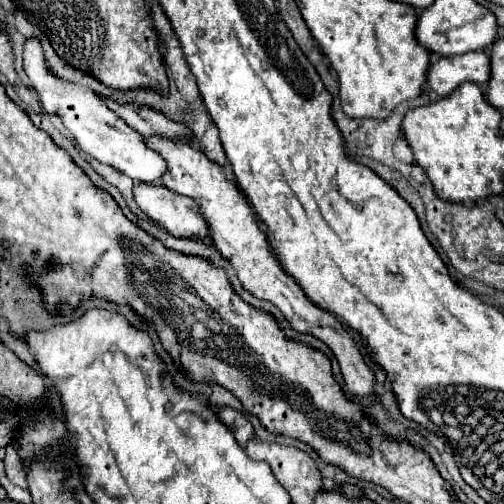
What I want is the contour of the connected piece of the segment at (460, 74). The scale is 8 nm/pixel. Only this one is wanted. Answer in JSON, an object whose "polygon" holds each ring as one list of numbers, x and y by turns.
{"polygon":[[472,51,456,57,440,57,430,65,428,85,440,95,448,97,458,85,472,81,486,87,490,79,490,57,486,51]]}

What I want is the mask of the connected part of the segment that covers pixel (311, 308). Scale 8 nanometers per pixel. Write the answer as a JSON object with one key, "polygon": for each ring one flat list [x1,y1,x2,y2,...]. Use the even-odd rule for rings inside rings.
{"polygon":[[150,135,150,137,144,137,144,143,150,149,158,151,166,159,168,169,160,177,160,183,164,187,168,187,180,195,192,197,196,201,196,205,202,211,202,217,208,227,212,243,218,247,218,251,226,259,232,261,242,285,250,293,254,293,256,297,268,299,274,305,278,305,282,315,292,323,292,327,296,331,310,333,310,335,318,337,320,341,324,341,334,351,340,371,342,371,342,377,344,377,344,383,350,393,354,393,362,399,378,399,376,375,370,369,370,365,364,361,356,341,350,337,350,333,344,329,344,325,332,313,326,313,310,297,306,297,304,289,296,283,296,279,284,271,282,263,278,261,278,257,268,241,266,231,260,229,260,223,254,219,254,211,246,203,238,185,232,179,228,179,224,167,218,165,216,161,208,159,202,151,196,151,194,147,190,147,188,143,182,143,182,141,174,141,174,139,160,137,160,135]]}

